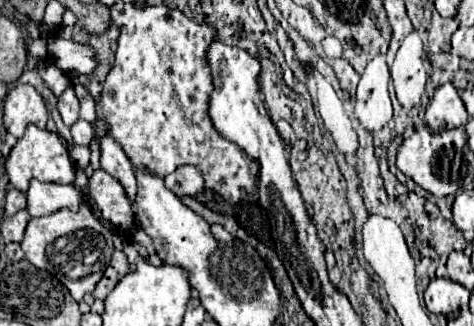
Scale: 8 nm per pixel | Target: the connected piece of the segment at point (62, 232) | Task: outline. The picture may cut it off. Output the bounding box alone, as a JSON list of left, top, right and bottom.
[22,204,114,302]

